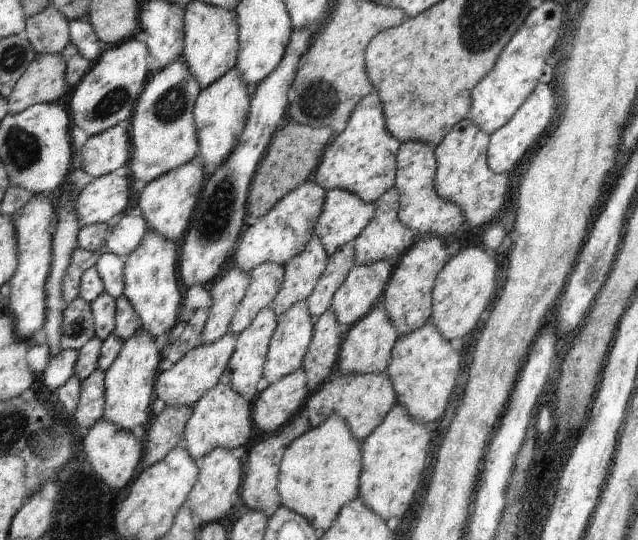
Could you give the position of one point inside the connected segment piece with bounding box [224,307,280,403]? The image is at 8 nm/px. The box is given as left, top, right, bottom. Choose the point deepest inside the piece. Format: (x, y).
(246, 368)

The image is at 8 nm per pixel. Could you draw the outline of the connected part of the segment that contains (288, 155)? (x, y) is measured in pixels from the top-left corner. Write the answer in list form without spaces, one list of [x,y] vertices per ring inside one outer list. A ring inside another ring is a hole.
[[[288,119],[287,124],[273,136],[268,152],[253,176],[252,188],[248,197],[248,213],[261,219],[269,215],[281,200],[285,199],[293,190],[301,187],[311,178],[313,170],[319,166],[319,160],[327,149],[327,144],[333,140],[333,128],[315,129],[311,126],[294,123]]]

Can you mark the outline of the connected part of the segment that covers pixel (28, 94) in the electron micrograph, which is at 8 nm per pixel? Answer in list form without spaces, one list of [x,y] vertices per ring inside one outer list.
[[[69,44],[65,51],[59,54],[41,56],[29,66],[28,72],[21,76],[20,83],[13,90],[12,96],[9,96],[7,106],[9,112],[21,113],[27,108],[41,103],[53,103],[61,100],[67,94],[67,87],[73,90],[83,81],[83,78],[92,70],[94,63],[81,56],[81,52]]]

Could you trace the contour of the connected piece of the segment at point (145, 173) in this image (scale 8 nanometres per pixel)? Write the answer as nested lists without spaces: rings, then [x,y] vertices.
[[[185,58],[175,64],[154,72],[145,91],[141,92],[136,112],[129,121],[132,137],[132,156],[129,160],[129,177],[132,181],[142,180],[146,185],[184,167],[197,159],[200,152],[200,137],[197,136],[197,124],[193,118],[197,98],[201,95],[199,80],[189,68]]]

